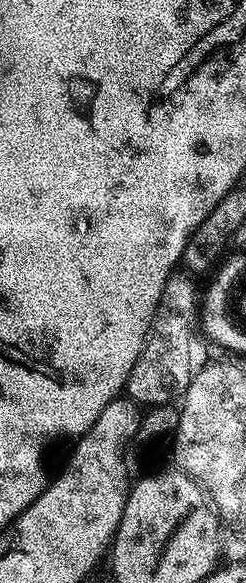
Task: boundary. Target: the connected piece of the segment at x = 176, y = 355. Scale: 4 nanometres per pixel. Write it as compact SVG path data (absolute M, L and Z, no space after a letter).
M172 275L166 281L150 324L150 336L126 380L125 396L139 407L166 407L173 397L181 398L208 360L207 342L200 328L200 293L186 277Z

